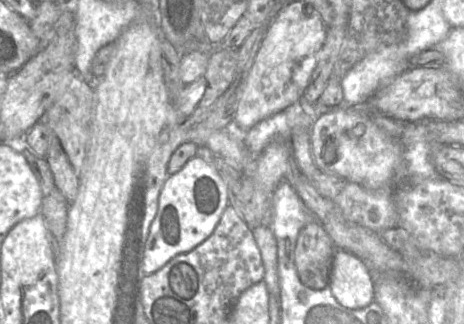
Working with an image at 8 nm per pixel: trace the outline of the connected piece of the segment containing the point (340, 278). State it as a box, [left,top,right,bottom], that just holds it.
[329,249,374,308]

